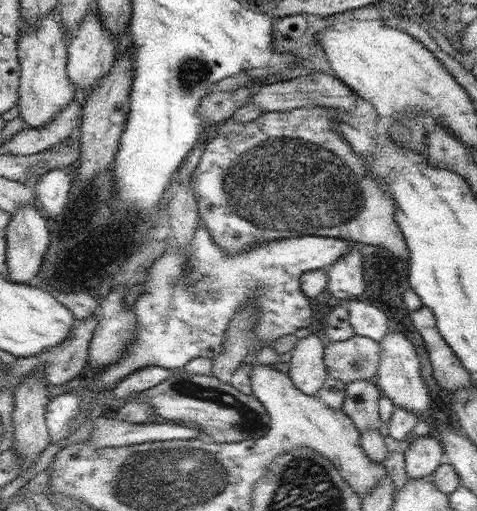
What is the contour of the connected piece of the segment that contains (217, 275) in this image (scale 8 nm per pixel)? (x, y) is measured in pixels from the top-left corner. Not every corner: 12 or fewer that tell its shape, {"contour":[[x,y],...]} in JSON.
{"contour":[[200,220],[147,270],[126,354],[85,382],[224,353],[253,300],[253,340],[310,326],[301,274],[346,239],[262,241],[235,255]]}

